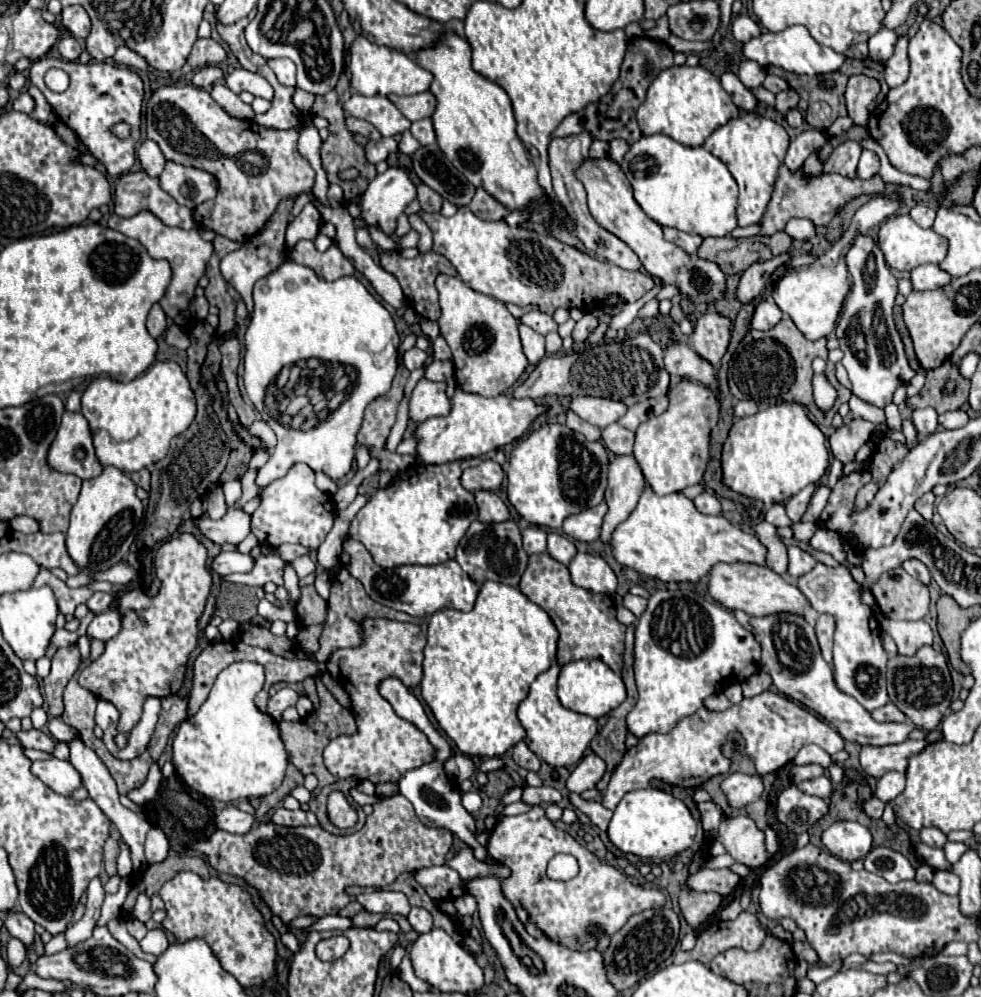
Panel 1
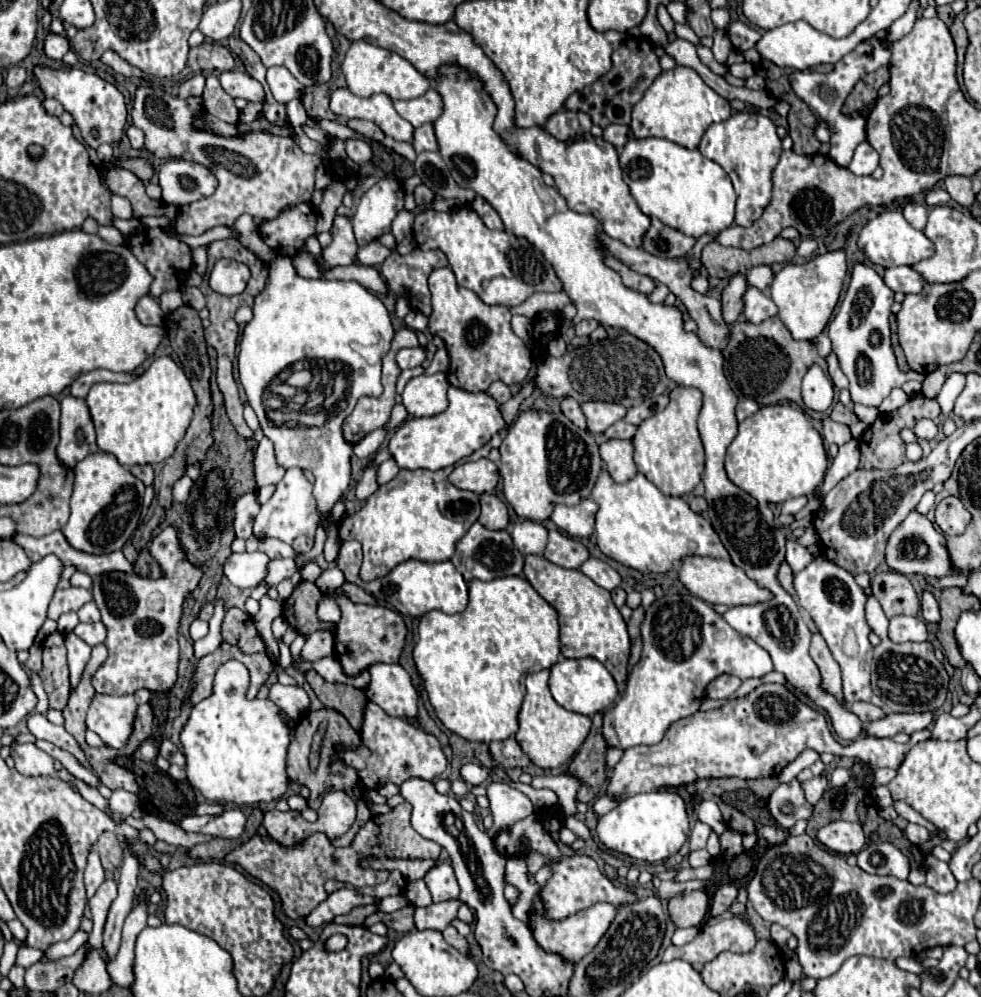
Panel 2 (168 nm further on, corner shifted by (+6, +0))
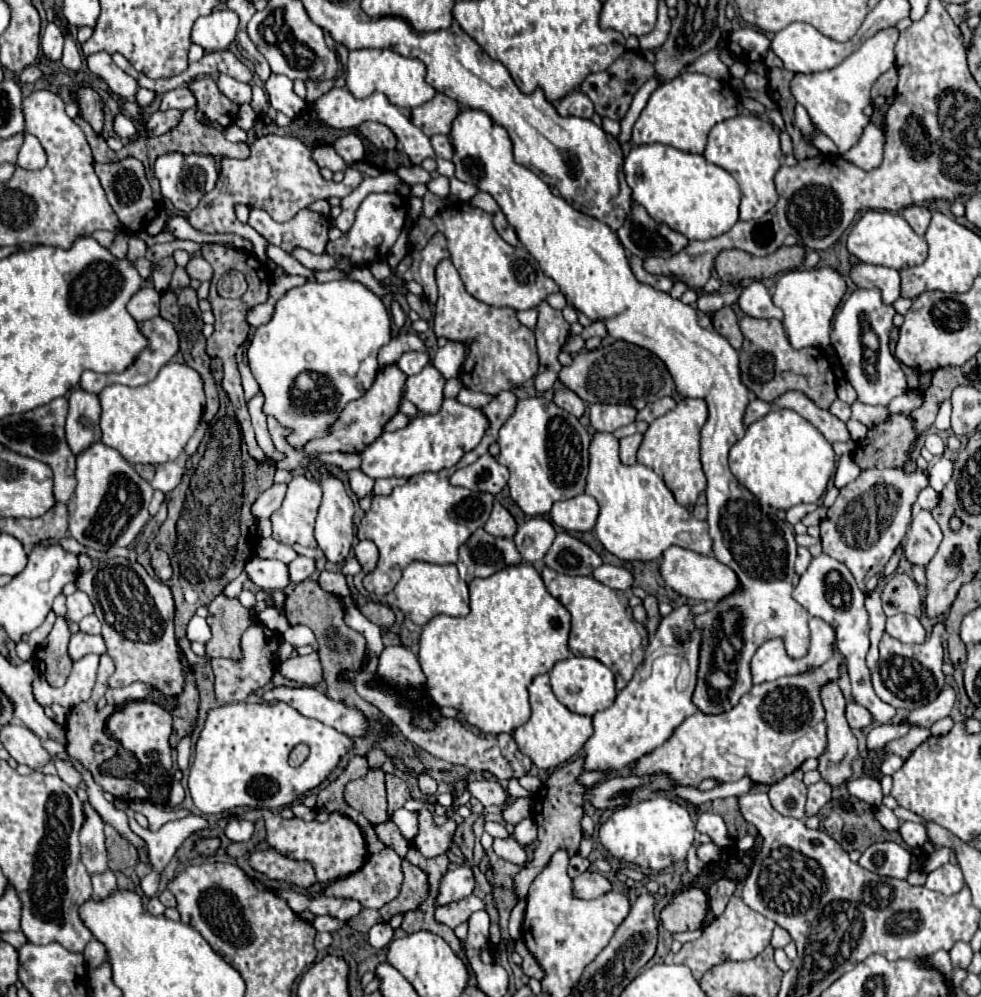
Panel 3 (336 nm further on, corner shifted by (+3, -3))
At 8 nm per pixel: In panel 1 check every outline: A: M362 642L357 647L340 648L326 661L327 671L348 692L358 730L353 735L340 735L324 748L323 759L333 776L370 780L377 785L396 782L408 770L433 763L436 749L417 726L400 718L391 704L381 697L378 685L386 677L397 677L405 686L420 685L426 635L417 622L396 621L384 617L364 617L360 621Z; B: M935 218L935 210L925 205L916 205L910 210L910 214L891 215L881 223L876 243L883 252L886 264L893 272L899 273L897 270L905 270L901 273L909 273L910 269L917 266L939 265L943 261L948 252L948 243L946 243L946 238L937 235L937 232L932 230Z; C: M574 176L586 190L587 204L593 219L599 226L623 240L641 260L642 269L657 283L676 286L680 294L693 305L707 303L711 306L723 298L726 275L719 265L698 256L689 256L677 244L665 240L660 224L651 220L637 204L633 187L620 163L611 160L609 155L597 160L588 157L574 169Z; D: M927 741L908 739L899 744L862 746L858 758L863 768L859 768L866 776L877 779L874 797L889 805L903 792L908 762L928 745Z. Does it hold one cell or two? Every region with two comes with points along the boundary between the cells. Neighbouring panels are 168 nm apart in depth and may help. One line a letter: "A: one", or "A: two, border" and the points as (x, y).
A: one
B: two, border (909, 214), (917, 224), (931, 229)
C: one
D: two, border (905, 773), (887, 771), (877, 779)

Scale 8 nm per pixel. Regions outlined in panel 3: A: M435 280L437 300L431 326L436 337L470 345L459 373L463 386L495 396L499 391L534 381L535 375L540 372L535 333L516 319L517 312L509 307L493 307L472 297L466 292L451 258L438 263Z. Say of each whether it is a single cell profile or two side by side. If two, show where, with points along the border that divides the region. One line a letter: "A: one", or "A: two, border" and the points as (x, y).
A: one

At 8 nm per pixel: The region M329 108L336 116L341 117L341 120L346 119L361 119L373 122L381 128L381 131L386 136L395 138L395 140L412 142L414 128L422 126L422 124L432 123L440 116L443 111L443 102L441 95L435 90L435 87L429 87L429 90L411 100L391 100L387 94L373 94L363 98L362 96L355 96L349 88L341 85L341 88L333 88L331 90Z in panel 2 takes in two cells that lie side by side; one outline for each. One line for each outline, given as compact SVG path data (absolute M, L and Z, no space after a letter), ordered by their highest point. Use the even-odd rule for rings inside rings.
M349 88L331 90L329 108L341 120L361 119L373 122L381 128L386 136L395 140L412 142L414 126L399 116L393 105L393 100L387 94L373 94L363 98L355 96Z
M433 86L429 87L423 96L411 100L397 99L394 100L393 105L399 116L410 122L414 128L432 123L443 111L441 95Z

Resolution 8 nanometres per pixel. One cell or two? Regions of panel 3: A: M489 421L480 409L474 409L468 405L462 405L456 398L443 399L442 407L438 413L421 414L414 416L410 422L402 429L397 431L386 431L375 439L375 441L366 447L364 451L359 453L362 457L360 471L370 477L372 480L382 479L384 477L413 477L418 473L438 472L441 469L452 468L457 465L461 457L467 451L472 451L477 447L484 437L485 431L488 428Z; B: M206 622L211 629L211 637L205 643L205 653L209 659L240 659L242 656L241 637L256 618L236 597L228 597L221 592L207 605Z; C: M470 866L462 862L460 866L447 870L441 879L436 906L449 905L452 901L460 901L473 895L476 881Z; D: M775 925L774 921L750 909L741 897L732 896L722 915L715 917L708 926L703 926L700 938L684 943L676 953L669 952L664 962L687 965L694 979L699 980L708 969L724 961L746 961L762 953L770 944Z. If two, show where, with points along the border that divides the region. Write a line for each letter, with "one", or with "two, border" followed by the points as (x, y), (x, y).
A: one
B: one
C: one
D: one

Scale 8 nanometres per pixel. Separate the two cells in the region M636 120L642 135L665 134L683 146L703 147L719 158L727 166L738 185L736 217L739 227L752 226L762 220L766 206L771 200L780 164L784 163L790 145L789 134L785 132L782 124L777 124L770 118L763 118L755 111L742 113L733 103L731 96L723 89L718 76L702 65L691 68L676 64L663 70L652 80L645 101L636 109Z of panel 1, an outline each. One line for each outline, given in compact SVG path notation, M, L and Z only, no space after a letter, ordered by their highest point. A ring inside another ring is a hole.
M674 64L652 80L648 86L645 101L636 109L636 120L642 135L665 134L683 146L703 147L703 143L713 134L715 129L727 124L729 120L738 118L741 114L742 112L735 106L731 96L723 89L720 79L713 72L702 65L691 68L686 65Z
M755 111L743 112L738 118L715 129L703 143L703 148L719 158L737 182L736 217L739 227L758 224L771 200L780 164L784 163L790 145L789 134L781 125Z

